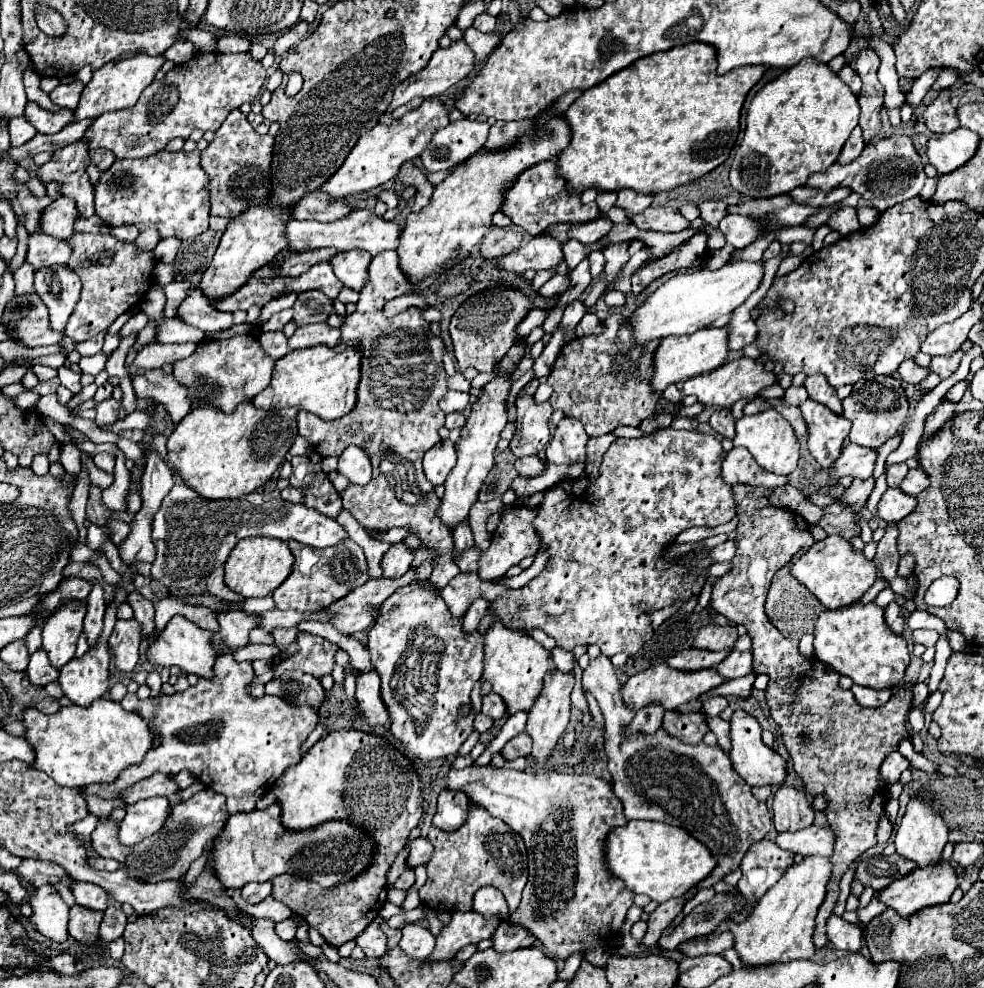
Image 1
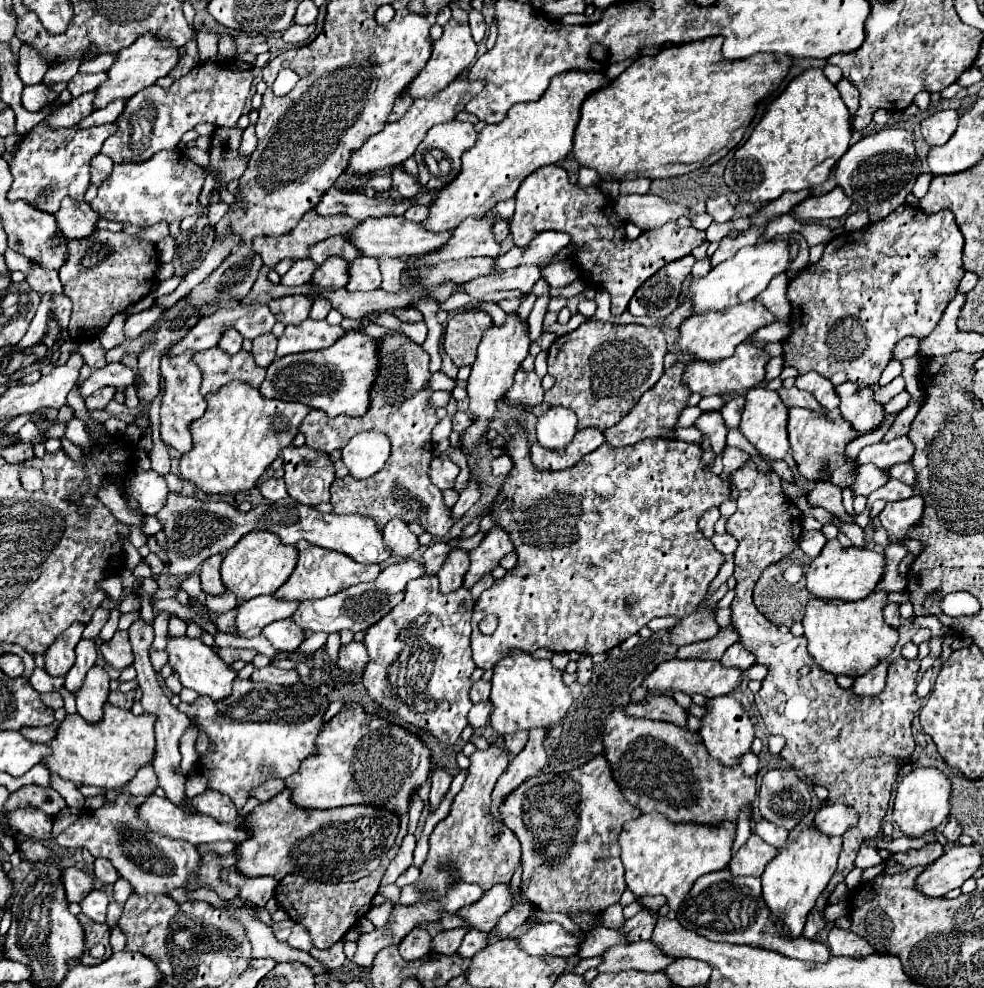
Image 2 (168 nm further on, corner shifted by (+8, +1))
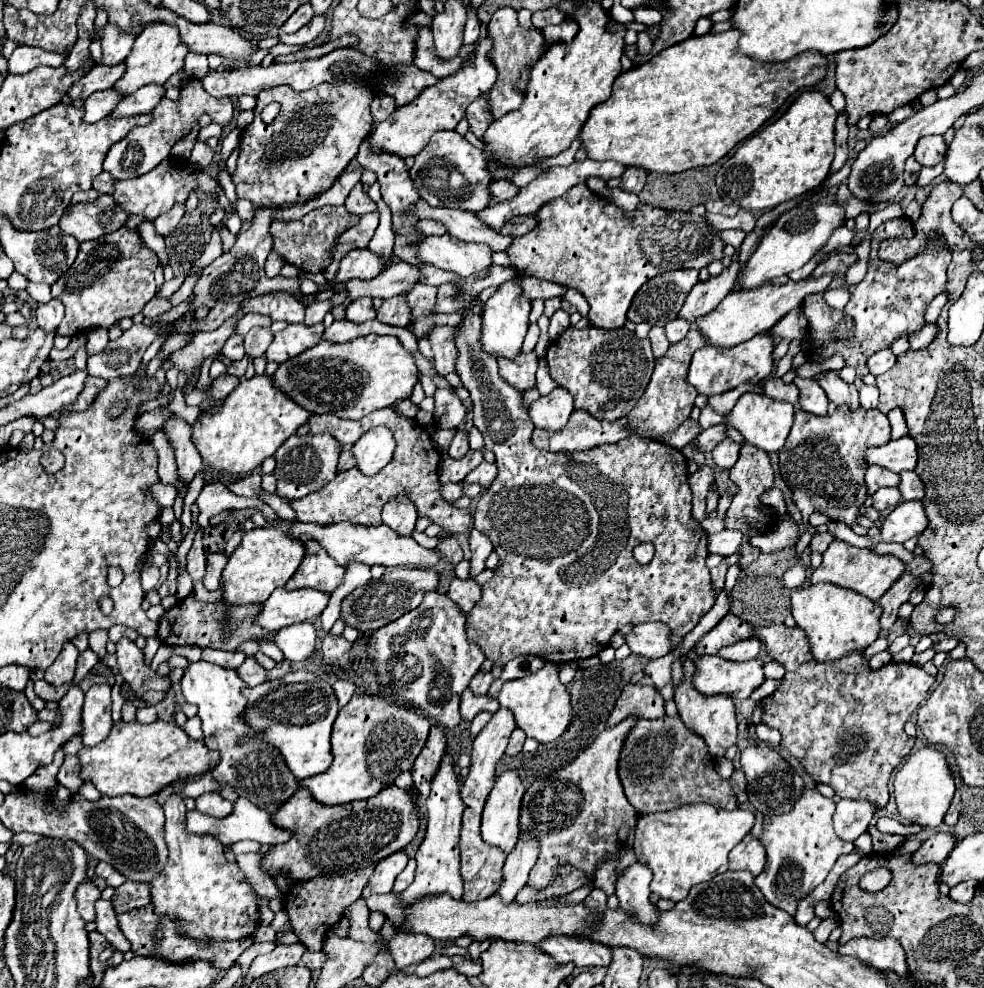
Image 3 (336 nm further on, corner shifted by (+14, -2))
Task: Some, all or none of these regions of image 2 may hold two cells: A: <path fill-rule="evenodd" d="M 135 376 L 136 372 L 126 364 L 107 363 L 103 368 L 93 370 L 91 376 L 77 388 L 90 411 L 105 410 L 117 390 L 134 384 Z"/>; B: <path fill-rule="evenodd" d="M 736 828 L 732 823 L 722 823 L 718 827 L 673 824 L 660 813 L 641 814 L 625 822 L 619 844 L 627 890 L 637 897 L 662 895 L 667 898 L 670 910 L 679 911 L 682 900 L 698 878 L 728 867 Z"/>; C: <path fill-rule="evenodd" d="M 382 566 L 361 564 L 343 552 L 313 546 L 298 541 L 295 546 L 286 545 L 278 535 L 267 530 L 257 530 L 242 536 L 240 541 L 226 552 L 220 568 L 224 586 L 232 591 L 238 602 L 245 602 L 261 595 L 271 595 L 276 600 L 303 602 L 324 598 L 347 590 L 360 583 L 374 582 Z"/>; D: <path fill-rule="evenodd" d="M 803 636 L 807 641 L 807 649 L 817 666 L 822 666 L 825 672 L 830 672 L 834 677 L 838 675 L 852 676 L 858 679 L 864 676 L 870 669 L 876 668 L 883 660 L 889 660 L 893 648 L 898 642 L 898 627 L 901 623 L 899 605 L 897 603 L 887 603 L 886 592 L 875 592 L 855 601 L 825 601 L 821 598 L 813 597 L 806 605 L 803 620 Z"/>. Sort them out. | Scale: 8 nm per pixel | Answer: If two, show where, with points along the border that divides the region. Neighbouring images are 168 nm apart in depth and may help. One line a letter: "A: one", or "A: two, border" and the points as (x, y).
A: two, border (117, 389), (113, 386), (100, 387), (84, 398)
B: one
C: two, border (294, 547), (297, 549), (297, 557), (292, 571), (270, 594)
D: two, border (886, 602), (882, 609), (883, 619), (896, 629)

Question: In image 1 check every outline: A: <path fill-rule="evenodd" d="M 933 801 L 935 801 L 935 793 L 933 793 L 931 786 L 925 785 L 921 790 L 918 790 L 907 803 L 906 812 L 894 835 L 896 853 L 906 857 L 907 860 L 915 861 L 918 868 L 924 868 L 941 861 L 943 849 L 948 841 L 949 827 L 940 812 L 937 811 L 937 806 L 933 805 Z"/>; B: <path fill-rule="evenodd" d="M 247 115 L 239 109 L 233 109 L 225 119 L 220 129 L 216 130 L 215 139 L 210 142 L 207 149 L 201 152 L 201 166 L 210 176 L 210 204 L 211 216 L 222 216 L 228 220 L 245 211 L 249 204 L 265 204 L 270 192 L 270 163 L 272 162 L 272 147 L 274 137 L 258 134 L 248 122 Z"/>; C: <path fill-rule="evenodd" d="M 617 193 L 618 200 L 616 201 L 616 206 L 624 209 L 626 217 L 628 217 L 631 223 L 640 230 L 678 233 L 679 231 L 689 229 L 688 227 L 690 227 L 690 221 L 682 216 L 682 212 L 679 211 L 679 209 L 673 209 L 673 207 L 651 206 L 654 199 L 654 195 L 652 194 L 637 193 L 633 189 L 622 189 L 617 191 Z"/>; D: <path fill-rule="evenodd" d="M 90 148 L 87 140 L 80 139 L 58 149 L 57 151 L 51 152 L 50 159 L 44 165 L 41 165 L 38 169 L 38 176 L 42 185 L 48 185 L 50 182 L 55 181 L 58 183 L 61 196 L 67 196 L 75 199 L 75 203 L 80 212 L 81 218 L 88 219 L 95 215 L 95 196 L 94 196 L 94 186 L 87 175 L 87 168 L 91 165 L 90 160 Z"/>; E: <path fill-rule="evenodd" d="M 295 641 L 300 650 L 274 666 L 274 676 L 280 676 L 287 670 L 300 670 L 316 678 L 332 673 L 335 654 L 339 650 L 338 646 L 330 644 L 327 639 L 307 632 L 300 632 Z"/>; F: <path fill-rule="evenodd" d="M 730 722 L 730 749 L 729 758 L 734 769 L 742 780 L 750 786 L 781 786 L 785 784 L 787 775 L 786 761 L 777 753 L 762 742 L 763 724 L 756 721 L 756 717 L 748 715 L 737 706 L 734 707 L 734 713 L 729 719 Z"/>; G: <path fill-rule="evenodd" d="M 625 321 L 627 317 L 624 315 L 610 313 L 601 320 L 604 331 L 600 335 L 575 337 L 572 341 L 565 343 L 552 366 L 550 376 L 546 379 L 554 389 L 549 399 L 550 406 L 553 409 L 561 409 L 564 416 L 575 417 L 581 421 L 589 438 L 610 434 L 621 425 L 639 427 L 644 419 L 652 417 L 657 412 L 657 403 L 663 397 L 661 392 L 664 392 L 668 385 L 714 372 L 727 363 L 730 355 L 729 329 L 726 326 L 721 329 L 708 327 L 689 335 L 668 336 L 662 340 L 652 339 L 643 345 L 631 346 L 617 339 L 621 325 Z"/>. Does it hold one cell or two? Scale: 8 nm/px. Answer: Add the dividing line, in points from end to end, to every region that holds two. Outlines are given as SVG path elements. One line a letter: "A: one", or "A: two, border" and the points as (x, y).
A: one
B: one
C: two, border (651, 206), (639, 212), (624, 210)
D: one
E: one
F: one
G: two, border (661, 340), (654, 354), (653, 375), (650, 384), (656, 391), (660, 392)

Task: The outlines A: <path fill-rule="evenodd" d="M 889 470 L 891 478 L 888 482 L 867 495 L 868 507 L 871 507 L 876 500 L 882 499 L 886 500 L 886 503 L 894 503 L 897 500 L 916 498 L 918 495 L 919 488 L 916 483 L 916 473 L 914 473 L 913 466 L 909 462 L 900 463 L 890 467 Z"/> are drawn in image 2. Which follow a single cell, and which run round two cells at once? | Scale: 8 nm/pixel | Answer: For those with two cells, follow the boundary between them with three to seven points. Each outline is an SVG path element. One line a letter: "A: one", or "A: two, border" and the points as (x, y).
A: two, border (891, 477), (893, 476), (909, 484), (916, 495)

